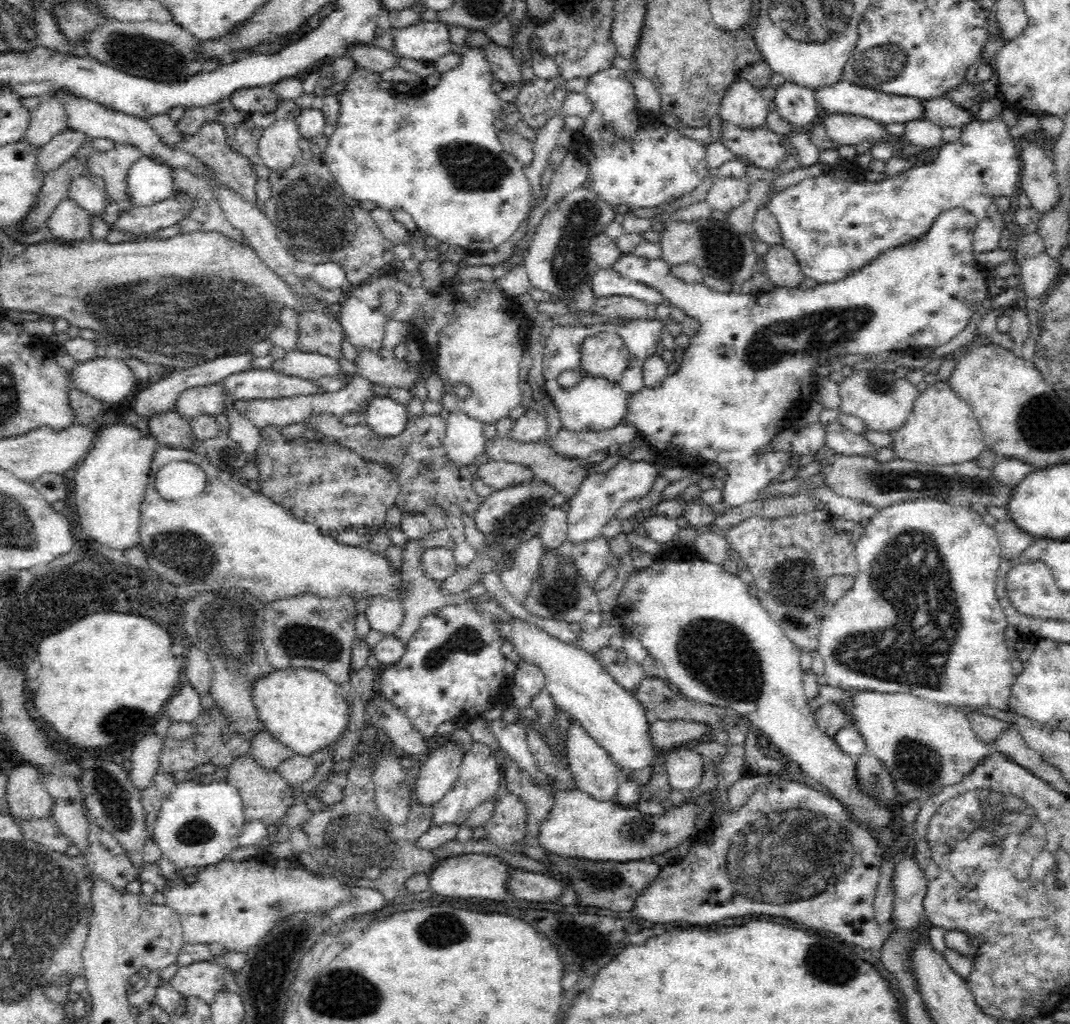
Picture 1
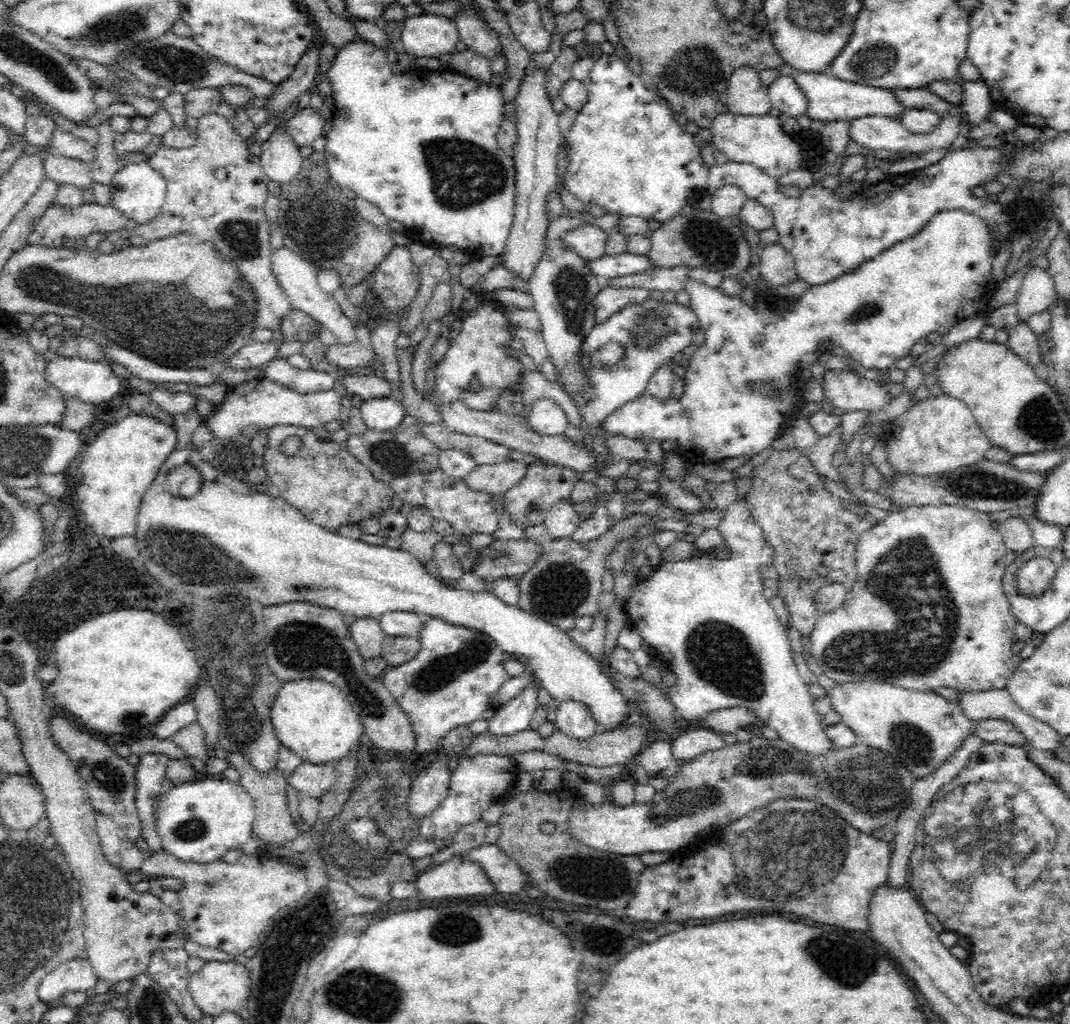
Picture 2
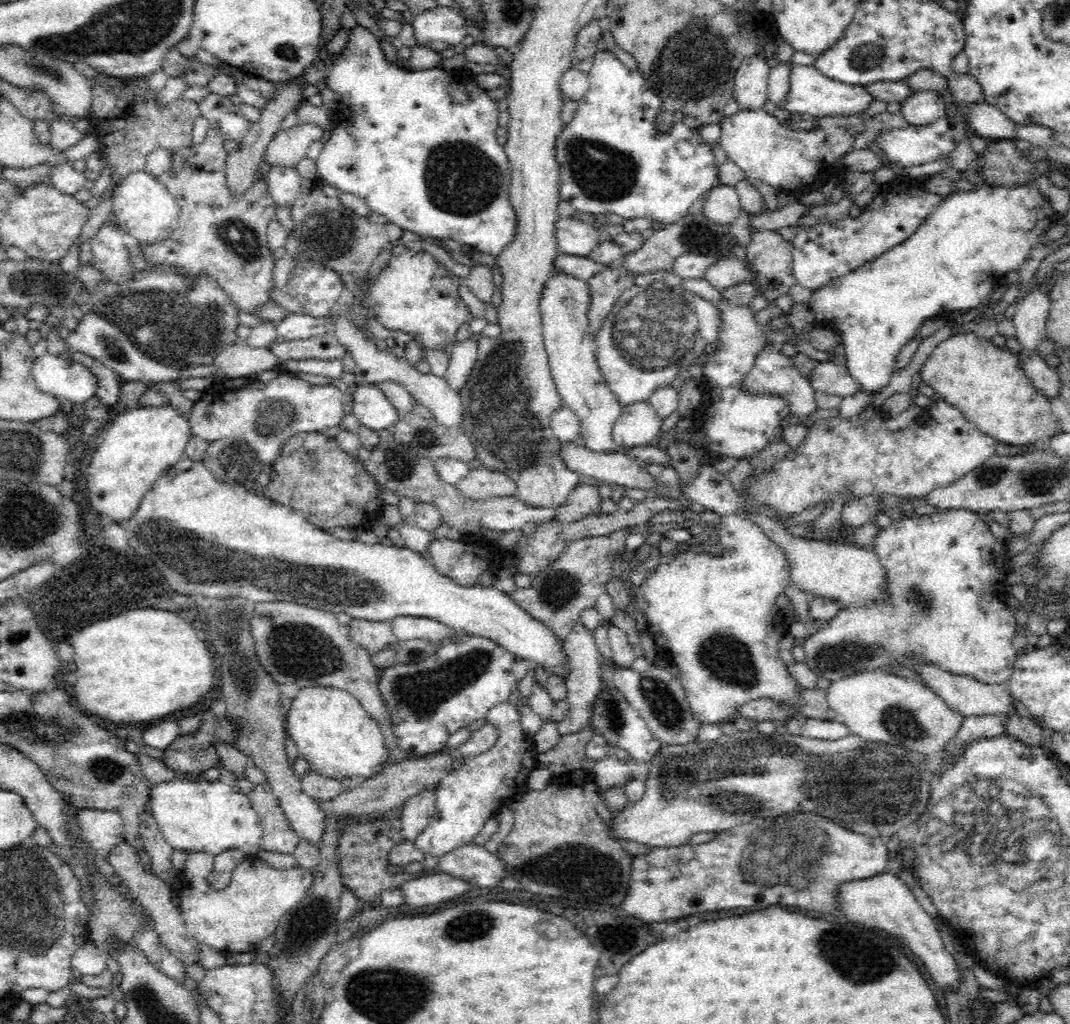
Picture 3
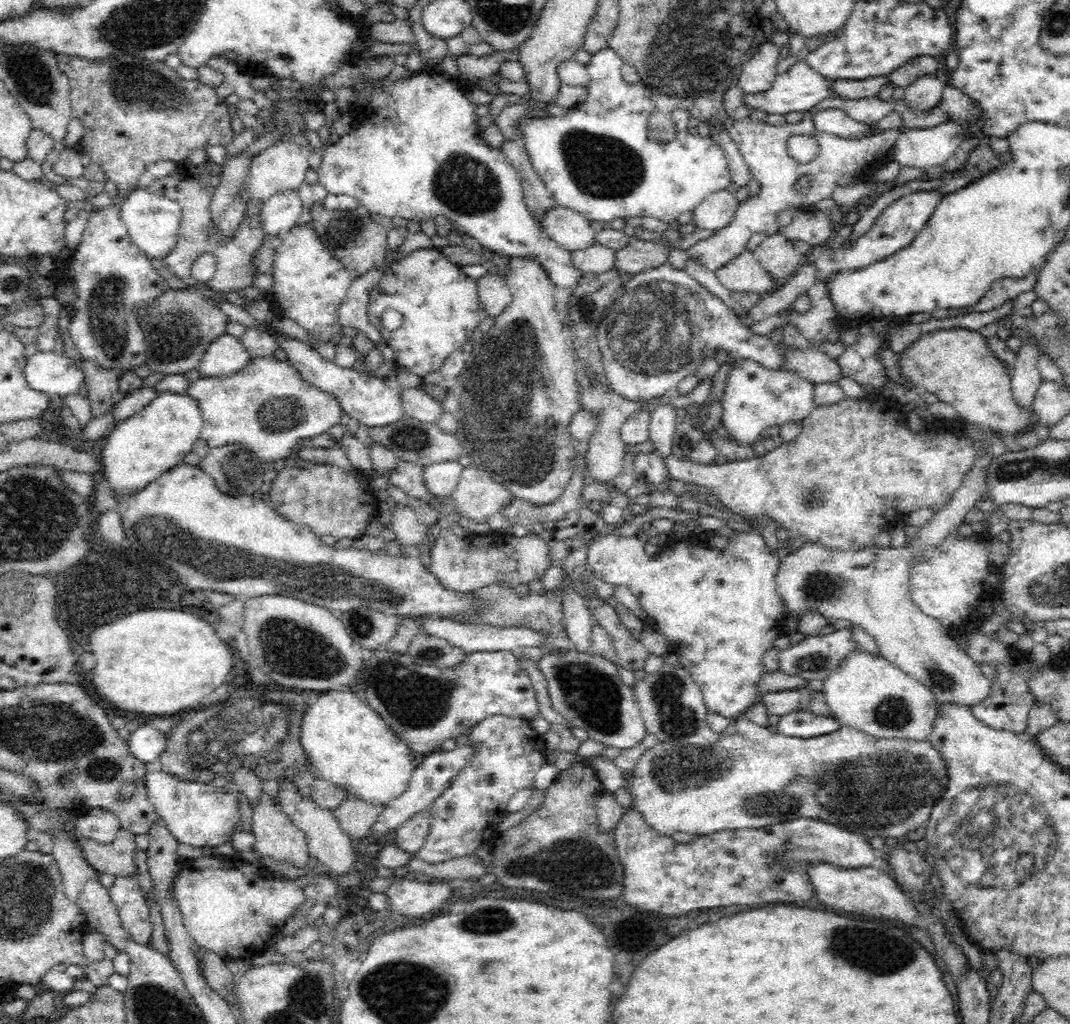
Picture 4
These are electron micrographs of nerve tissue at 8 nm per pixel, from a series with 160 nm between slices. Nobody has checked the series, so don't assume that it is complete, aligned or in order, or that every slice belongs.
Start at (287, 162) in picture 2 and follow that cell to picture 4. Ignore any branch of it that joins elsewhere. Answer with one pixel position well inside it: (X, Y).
(278, 216)

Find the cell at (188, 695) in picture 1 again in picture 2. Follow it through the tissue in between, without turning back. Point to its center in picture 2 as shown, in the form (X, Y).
(178, 718)

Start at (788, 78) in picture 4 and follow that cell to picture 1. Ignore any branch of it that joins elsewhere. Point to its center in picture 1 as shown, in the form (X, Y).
(842, 98)

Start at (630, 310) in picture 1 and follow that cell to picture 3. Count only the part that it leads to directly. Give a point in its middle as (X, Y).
(605, 290)

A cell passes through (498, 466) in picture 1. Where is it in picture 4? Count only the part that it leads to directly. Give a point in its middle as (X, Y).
(478, 497)

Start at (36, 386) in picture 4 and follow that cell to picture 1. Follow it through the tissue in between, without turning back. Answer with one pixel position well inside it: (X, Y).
(110, 380)

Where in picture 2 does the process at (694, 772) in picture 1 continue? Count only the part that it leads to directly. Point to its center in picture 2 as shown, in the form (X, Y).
(690, 745)

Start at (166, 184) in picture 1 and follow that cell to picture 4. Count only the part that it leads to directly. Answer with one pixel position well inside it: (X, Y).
(154, 222)

